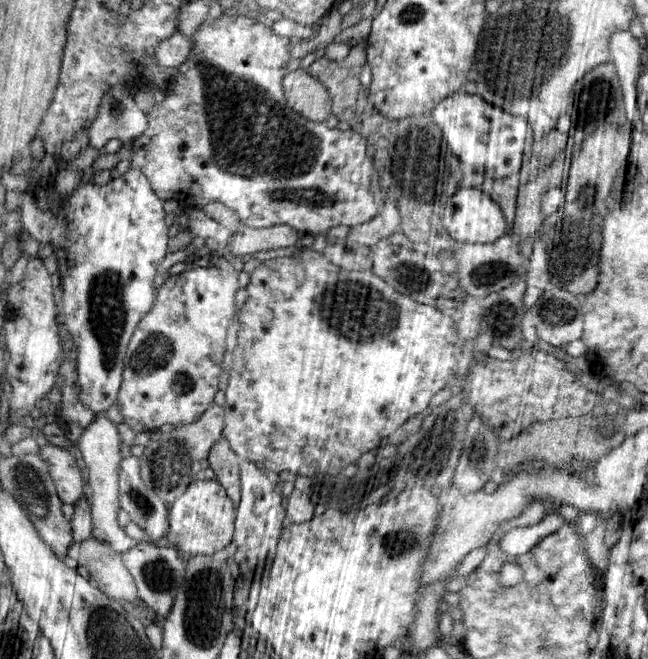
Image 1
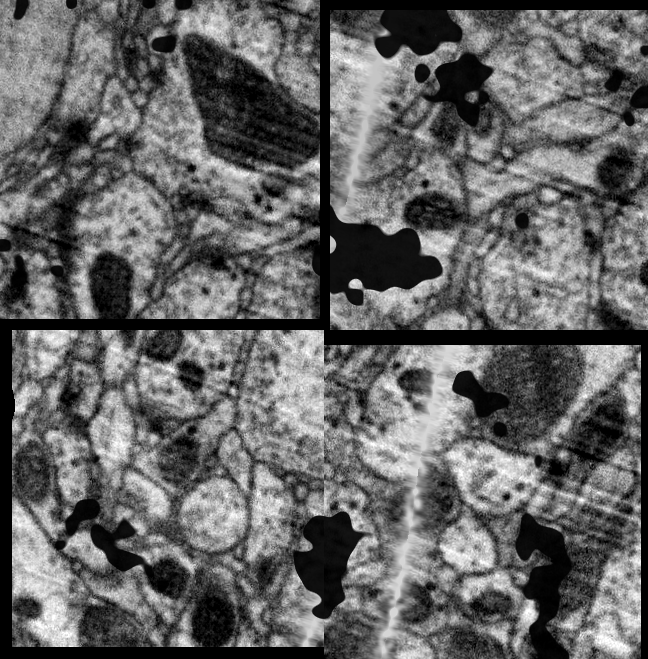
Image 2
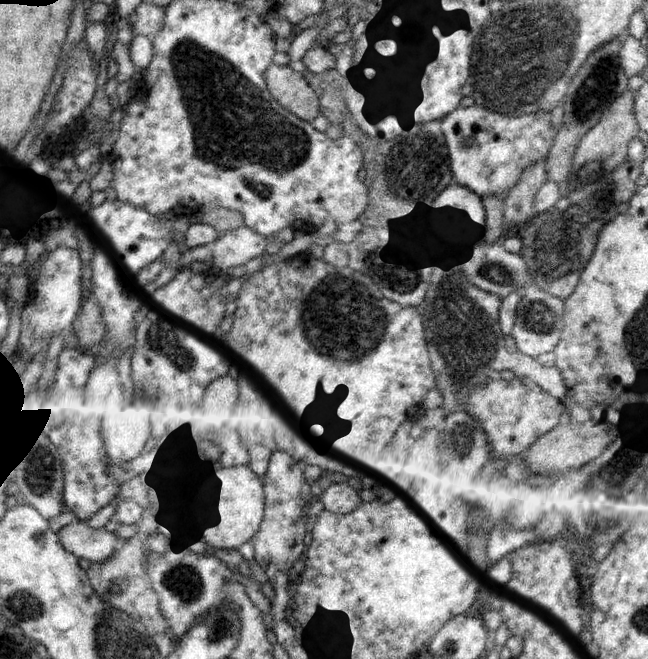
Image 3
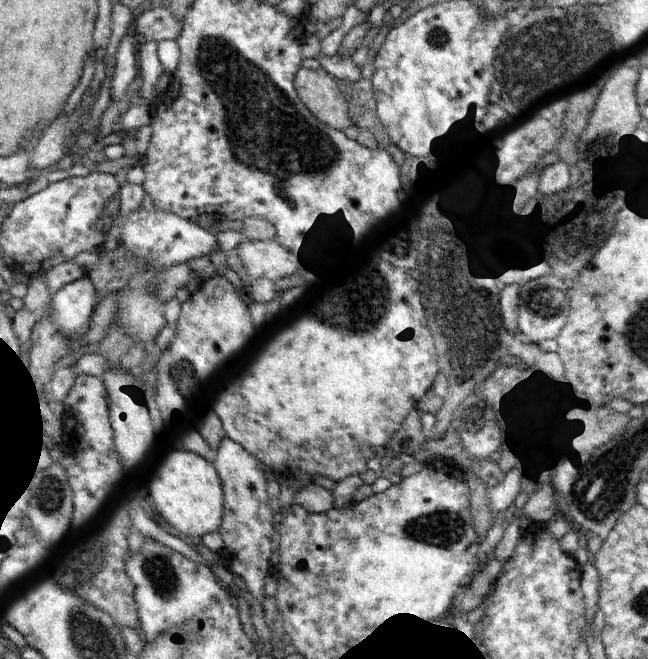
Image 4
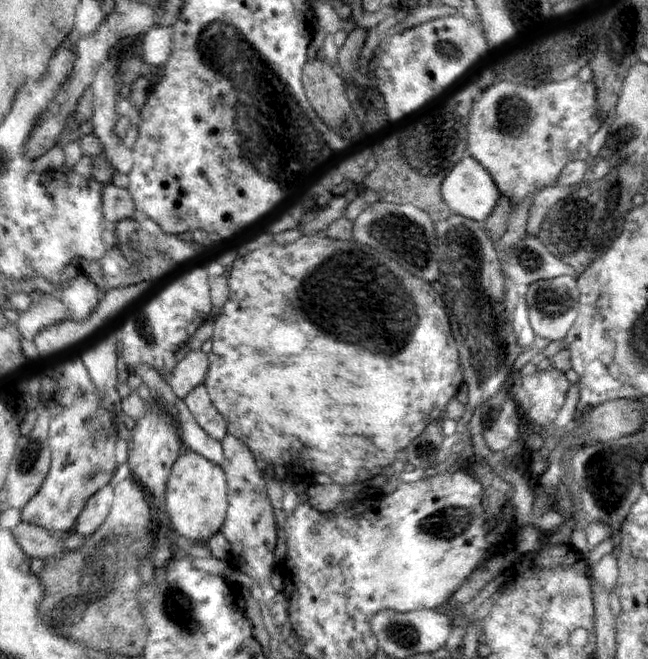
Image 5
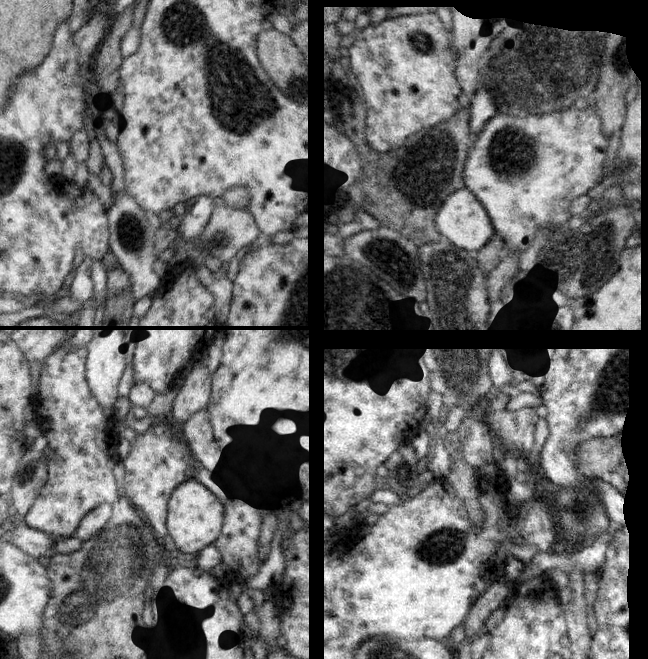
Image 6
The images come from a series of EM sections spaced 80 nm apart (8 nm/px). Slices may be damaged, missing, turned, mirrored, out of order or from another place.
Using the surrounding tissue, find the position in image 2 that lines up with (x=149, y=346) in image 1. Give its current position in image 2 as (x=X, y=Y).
(x=164, y=337)

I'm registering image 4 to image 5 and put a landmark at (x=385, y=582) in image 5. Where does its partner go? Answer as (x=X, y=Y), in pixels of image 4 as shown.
(x=394, y=590)

